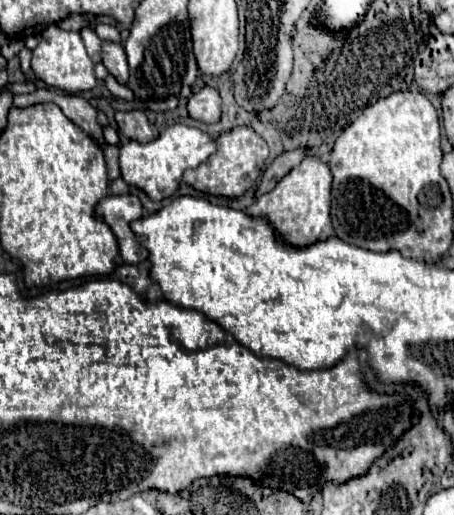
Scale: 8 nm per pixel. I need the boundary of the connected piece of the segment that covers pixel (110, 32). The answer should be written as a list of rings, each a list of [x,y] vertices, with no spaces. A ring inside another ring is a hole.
[[[101,23],[101,25],[97,25],[97,27],[95,27],[95,33],[97,33],[97,37],[99,37],[103,43],[107,43],[107,41],[123,43],[123,39],[121,39],[119,31],[117,31],[113,25],[105,25],[105,23]]]

